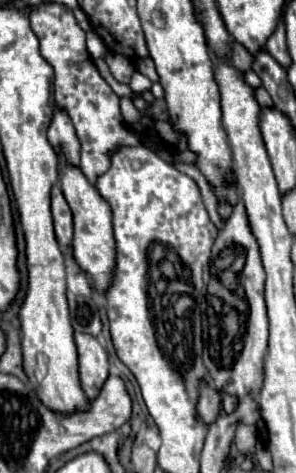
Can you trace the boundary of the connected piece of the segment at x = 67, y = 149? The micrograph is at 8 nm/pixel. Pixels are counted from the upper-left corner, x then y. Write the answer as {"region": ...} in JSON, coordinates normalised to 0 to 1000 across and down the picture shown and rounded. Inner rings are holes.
{"region":[[[196,226],[176,243],[176,256],[162,268],[162,298],[176,302],[176,311],[189,319],[209,315],[243,349],[270,345],[270,302],[250,281],[243,256],[236,256],[223,230],[209,230],[209,226]]]}

